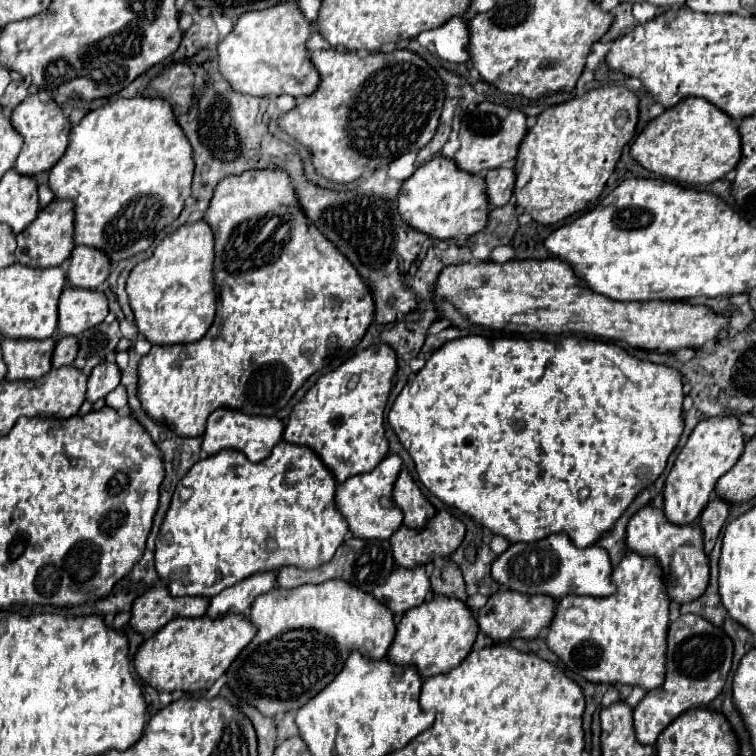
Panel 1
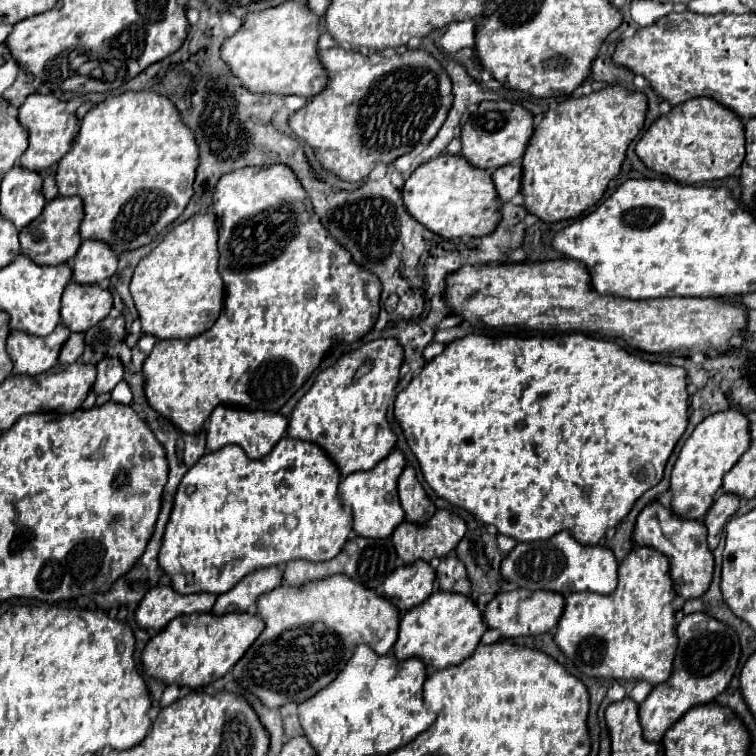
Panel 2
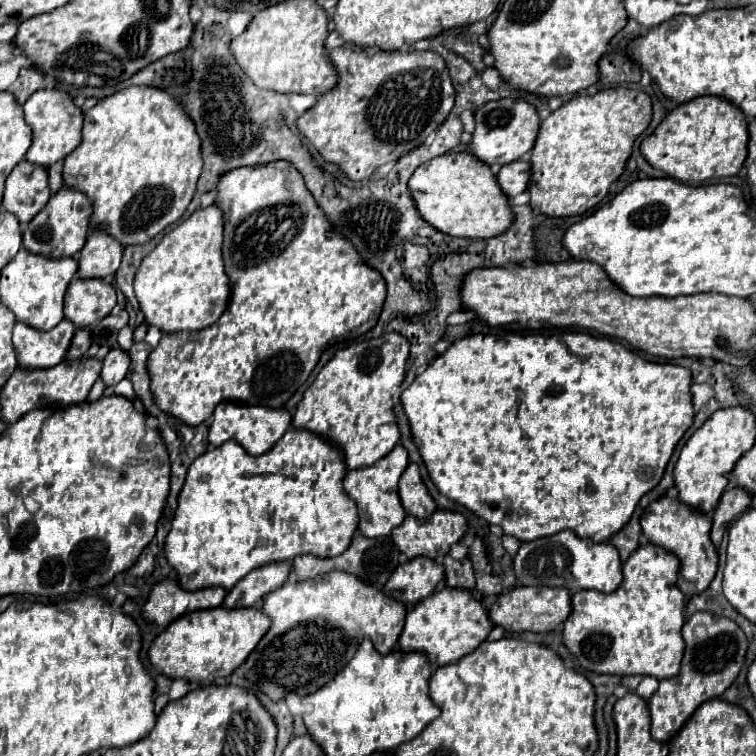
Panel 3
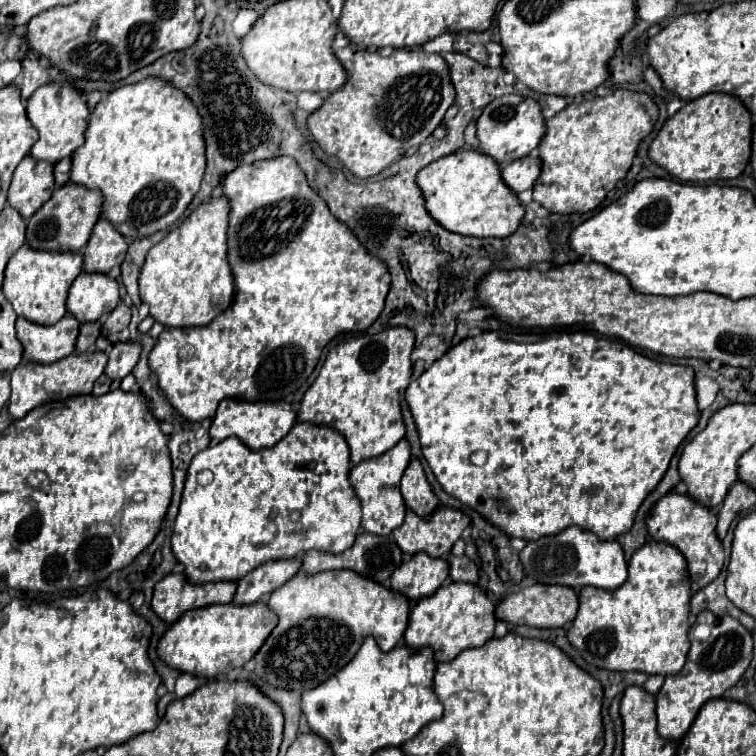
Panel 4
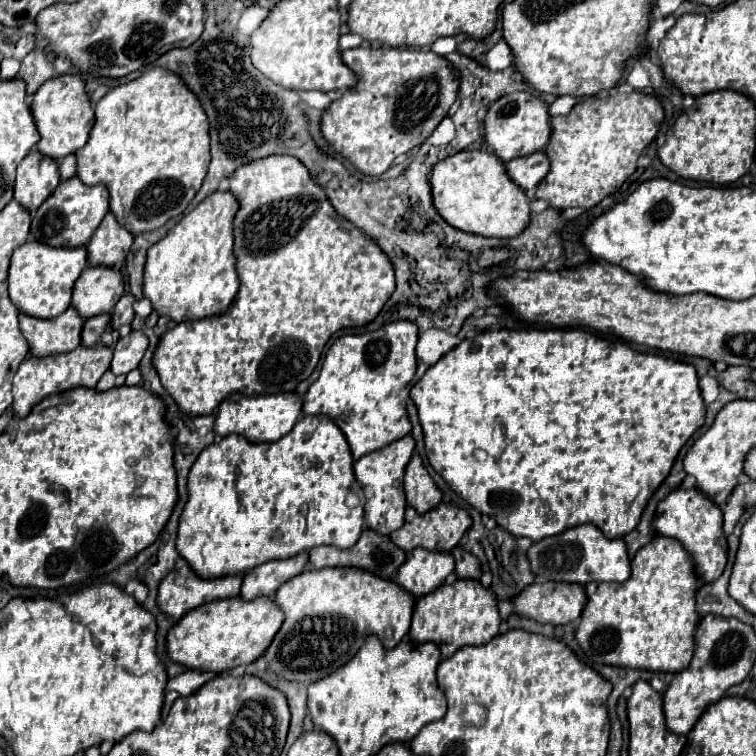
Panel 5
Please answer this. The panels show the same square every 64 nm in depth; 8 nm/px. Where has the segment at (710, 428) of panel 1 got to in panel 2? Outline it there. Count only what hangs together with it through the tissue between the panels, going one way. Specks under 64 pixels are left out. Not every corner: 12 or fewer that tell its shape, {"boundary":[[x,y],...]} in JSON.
{"boundary":[[738,410],[704,418],[670,476],[670,510],[702,520],[748,450]]}

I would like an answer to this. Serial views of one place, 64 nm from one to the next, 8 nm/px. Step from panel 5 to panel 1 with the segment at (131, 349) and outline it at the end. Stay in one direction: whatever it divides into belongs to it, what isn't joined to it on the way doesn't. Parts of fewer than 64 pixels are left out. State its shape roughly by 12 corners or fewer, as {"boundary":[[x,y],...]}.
{"boundary":[[100,362],[88,376],[86,400],[106,398],[120,384],[118,366]]}

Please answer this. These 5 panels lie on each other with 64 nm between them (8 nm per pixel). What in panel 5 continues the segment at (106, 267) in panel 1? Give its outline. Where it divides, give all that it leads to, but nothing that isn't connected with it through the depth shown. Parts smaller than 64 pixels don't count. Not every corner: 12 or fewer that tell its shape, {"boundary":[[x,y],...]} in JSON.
{"boundary":[[108,212],[86,244],[88,266],[120,266],[132,234]]}

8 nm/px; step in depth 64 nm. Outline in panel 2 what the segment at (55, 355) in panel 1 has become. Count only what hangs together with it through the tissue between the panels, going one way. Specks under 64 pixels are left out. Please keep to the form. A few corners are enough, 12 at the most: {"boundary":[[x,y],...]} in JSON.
{"boundary":[[70,334],[58,364],[72,364],[84,350],[84,336]]}

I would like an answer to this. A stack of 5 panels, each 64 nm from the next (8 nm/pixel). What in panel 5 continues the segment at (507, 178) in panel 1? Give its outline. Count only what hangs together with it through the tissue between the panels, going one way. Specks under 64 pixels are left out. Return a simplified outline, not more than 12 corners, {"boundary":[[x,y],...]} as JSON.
{"boundary":[[544,152],[514,158],[506,172],[522,190],[536,188],[546,176]]}

